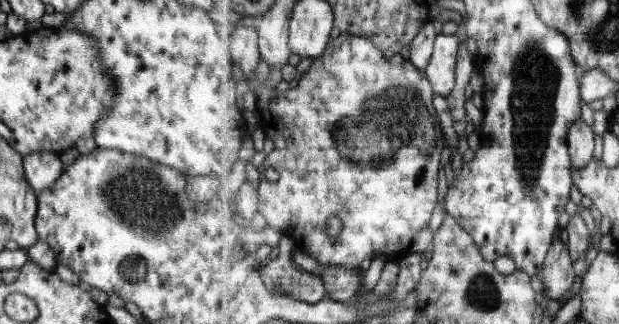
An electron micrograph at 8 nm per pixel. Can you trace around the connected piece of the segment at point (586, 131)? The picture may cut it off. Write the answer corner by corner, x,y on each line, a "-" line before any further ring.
581,120
570,135
570,150
576,169
583,169
596,160
596,131
588,121

